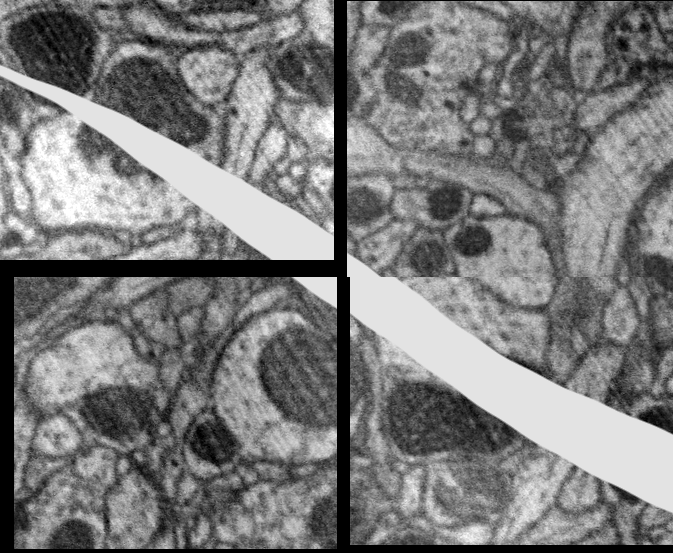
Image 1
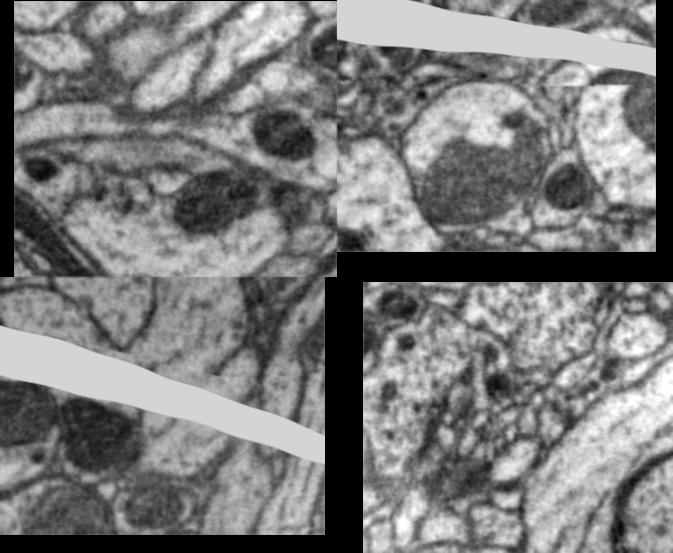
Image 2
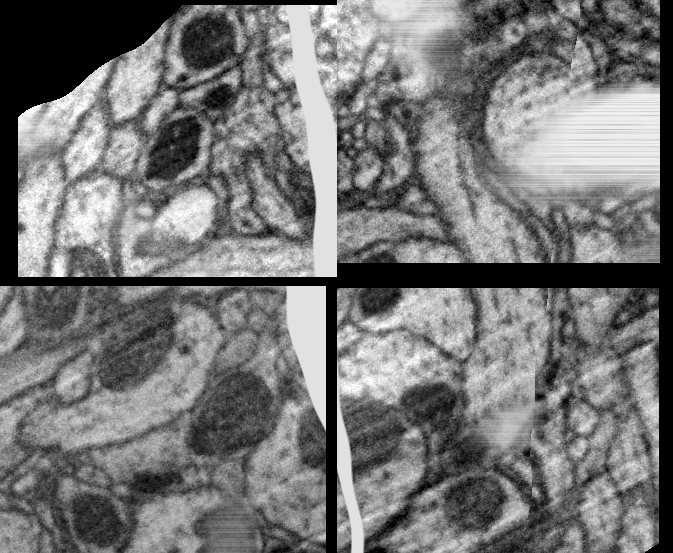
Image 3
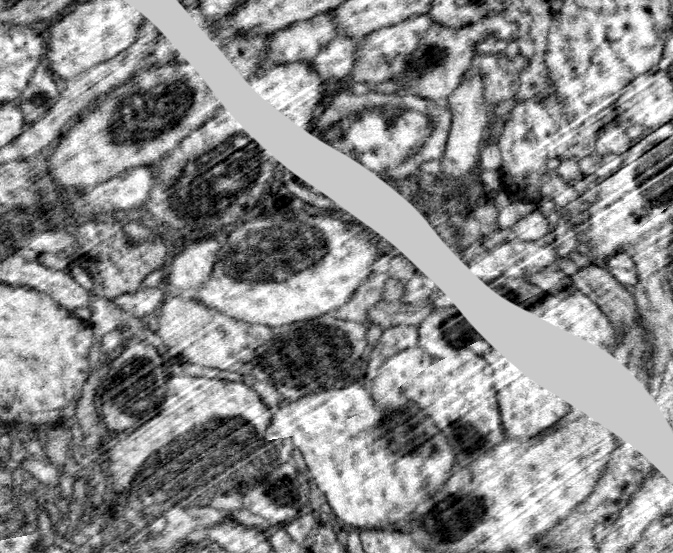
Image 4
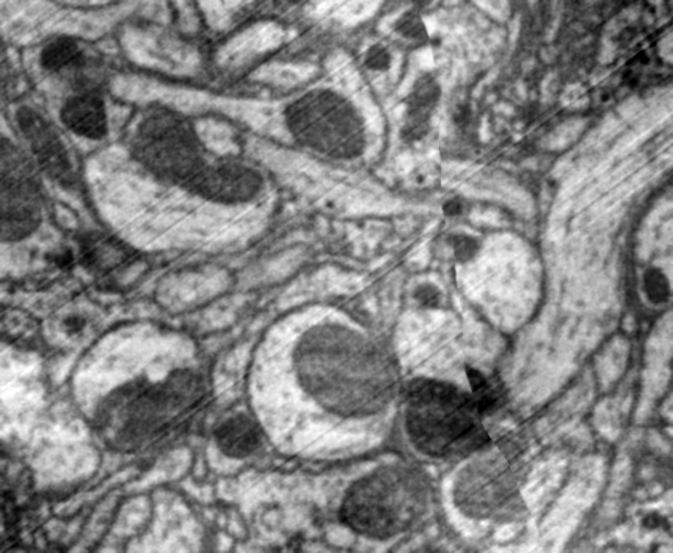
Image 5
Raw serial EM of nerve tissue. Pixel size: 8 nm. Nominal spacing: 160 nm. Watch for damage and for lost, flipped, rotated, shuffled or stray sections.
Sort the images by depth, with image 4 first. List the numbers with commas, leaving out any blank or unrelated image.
4, 3, 2, 5, 1

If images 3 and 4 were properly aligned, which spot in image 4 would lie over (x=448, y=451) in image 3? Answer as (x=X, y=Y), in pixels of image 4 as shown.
(x=449, y=503)

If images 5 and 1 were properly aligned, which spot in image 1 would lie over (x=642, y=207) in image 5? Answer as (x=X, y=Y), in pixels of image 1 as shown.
(x=647, y=196)

